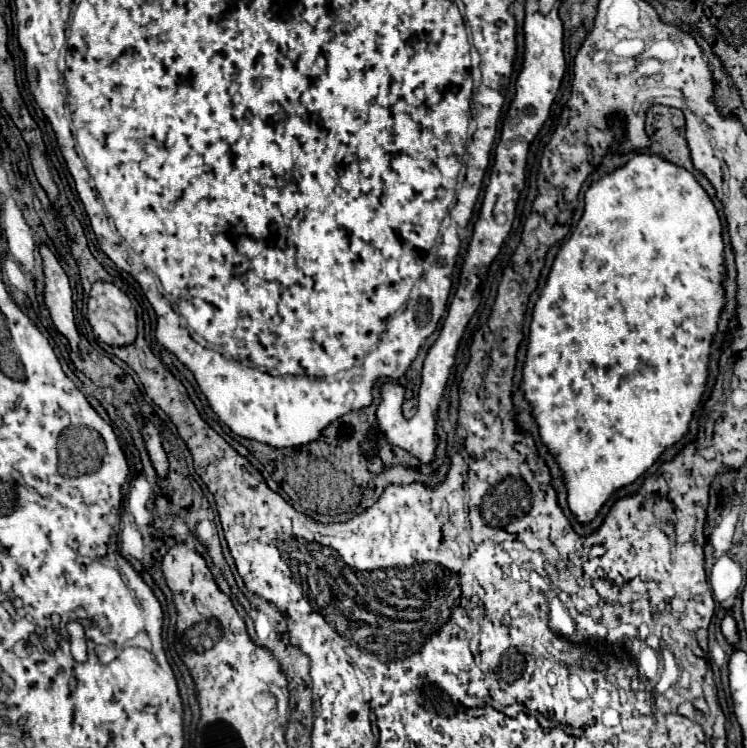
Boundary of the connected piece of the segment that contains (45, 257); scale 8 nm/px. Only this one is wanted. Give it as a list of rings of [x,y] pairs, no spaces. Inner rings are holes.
[[[41,244],[39,246],[41,260],[43,260],[43,278],[45,278],[45,290],[43,290],[43,302],[51,314],[51,320],[55,328],[69,340],[71,350],[79,352],[79,332],[73,324],[73,296],[71,286],[67,282],[67,274],[57,262],[55,254]]]

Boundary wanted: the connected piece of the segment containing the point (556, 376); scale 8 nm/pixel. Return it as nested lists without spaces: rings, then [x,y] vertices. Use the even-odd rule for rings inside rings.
[[[633,154],[629,162],[615,168],[611,174],[595,180],[585,192],[585,208],[579,218],[573,234],[561,244],[553,266],[549,270],[547,282],[541,288],[539,300],[535,302],[529,326],[529,344],[525,356],[525,368],[521,376],[521,392],[525,400],[533,406],[533,420],[539,428],[539,436],[543,446],[549,450],[553,460],[557,462],[565,488],[567,488],[567,504],[571,514],[579,524],[589,524],[603,504],[617,492],[633,484],[639,476],[643,476],[659,456],[677,444],[689,430],[691,418],[699,408],[701,396],[705,392],[707,376],[709,376],[709,358],[713,336],[717,334],[721,310],[725,308],[725,242],[723,242],[723,224],[713,200],[707,196],[697,178],[685,170],[683,166],[663,158],[661,154]]]

